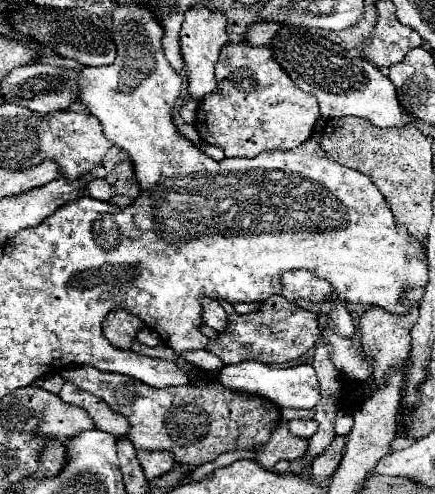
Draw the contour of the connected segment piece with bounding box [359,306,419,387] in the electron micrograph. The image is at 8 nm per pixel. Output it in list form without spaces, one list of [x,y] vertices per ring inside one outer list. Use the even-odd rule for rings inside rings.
[[[372,306],[369,311],[365,311],[365,315],[359,321],[359,339],[363,343],[363,349],[367,355],[373,355],[375,359],[375,367],[373,367],[373,375],[375,375],[375,383],[377,387],[381,387],[385,383],[385,375],[389,373],[389,369],[399,367],[405,363],[405,359],[409,357],[411,351],[411,329],[413,323],[417,321],[419,309],[413,307],[409,309],[405,315],[393,315],[389,311],[385,311],[383,307]]]

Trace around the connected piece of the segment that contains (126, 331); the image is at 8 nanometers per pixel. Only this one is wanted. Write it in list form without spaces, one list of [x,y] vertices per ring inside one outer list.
[[[113,311],[107,315],[105,325],[103,325],[103,335],[107,337],[107,341],[117,347],[117,349],[125,349],[129,351],[131,345],[137,339],[137,333],[143,329],[141,319],[137,319],[135,315],[127,313],[127,311]]]

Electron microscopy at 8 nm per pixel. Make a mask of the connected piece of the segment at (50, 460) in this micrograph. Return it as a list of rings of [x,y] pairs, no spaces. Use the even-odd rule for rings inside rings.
[[[49,443],[43,451],[41,451],[41,463],[43,467],[49,471],[49,475],[57,475],[65,469],[67,457],[65,457],[65,447],[61,443]]]

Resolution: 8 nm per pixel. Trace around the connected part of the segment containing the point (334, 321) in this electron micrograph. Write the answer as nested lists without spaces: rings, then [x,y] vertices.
[[[335,305],[333,311],[329,313],[329,317],[331,317],[331,329],[333,329],[337,335],[347,337],[347,339],[353,337],[355,325],[353,325],[353,319],[351,319],[349,311],[347,311],[343,305]]]

